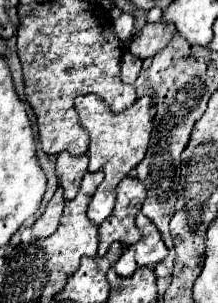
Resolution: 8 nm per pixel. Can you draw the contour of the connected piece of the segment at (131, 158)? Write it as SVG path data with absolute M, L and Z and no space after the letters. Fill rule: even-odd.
M82 95L76 97L76 113L78 113L78 123L88 131L90 137L90 147L88 147L88 157L90 157L90 165L88 171L96 173L96 171L104 171L104 181L98 185L96 193L90 199L88 205L88 219L96 225L104 223L112 209L114 209L114 201L116 201L116 185L130 173L130 169L134 169L142 157L146 155L146 147L150 141L150 131L152 131L152 117L150 117L150 97L140 97L132 107L128 107L126 111L114 115L108 111L106 103L102 103L96 95Z

